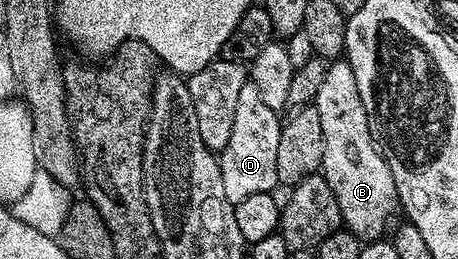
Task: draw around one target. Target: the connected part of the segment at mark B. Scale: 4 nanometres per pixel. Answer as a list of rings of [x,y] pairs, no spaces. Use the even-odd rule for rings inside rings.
[[[335,59],[328,64],[325,83],[321,83],[313,103],[321,114],[321,132],[325,134],[321,172],[329,187],[333,187],[343,225],[360,242],[378,241],[386,234],[383,232],[391,216],[399,209],[399,196],[393,183],[393,171],[389,171],[387,158],[371,134],[367,112],[361,103],[361,91],[357,91],[357,79],[347,60]]]

